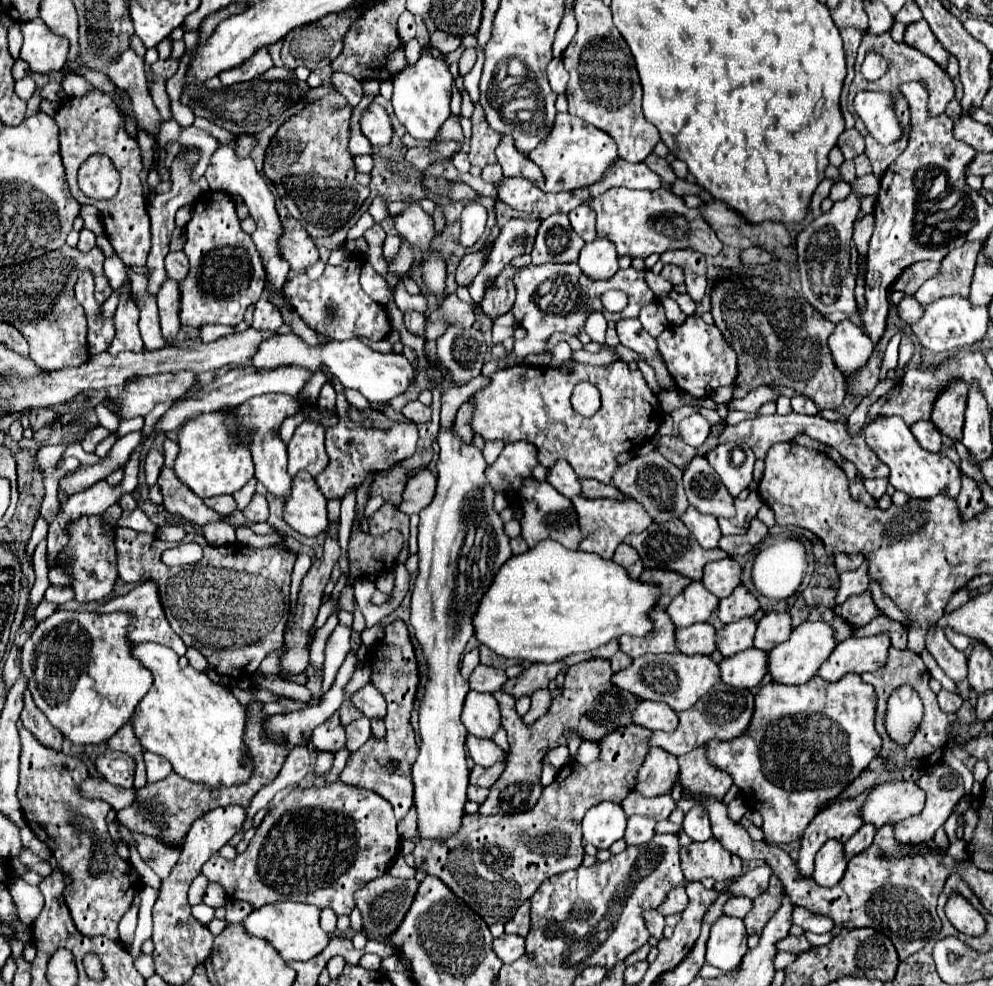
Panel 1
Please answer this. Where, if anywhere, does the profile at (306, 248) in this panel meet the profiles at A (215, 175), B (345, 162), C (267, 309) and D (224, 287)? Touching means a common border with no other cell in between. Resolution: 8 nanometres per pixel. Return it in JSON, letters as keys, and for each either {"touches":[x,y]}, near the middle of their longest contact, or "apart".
{"A":{"touches":[280,252]},"B":{"touches":[308,234]},"C":"apart","D":"apart"}

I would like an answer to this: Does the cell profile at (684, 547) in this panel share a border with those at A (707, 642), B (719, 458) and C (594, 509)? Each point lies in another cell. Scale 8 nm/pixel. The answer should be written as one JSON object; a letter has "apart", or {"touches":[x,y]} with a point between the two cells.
{"A":"apart","B":"apart","C":{"touches":[638,532]}}

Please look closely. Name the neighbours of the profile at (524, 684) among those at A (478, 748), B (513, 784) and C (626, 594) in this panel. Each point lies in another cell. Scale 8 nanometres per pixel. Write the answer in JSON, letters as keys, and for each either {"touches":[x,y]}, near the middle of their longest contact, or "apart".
{"A":"apart","B":{"touches":[509,692]},"C":{"touches":[548,663]}}

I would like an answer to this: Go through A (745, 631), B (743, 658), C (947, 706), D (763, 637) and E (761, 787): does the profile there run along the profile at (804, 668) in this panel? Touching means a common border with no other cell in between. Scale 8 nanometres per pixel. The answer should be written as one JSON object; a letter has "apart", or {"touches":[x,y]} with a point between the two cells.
{"A":"apart","B":{"touches":[766,662]},"C":"apart","D":{"touches":[782,642]},"E":{"touches":[793,685]}}

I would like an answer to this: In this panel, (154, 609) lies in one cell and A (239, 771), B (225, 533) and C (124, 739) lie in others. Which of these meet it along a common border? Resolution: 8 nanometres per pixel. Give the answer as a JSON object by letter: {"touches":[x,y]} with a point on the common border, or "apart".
{"A":{"touches":[159,644]},"B":"apart","C":"apart"}

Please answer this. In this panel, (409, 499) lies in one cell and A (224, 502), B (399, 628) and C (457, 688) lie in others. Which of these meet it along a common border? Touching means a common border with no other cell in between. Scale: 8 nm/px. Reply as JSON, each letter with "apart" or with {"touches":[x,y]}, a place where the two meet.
{"A":"apart","B":"apart","C":{"touches":[433,495]}}

